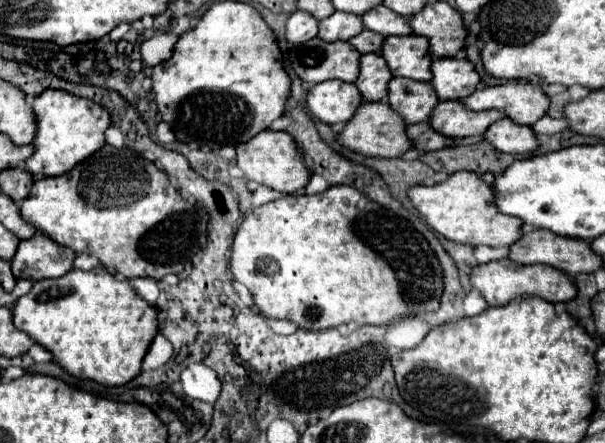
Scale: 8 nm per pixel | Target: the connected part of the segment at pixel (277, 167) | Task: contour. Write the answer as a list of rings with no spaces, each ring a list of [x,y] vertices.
[[[263,130],[249,142],[239,144],[235,164],[243,170],[245,180],[269,186],[281,194],[295,194],[297,190],[303,190],[309,180],[309,170],[303,164],[303,160],[297,156],[297,146],[293,138],[285,132]]]

